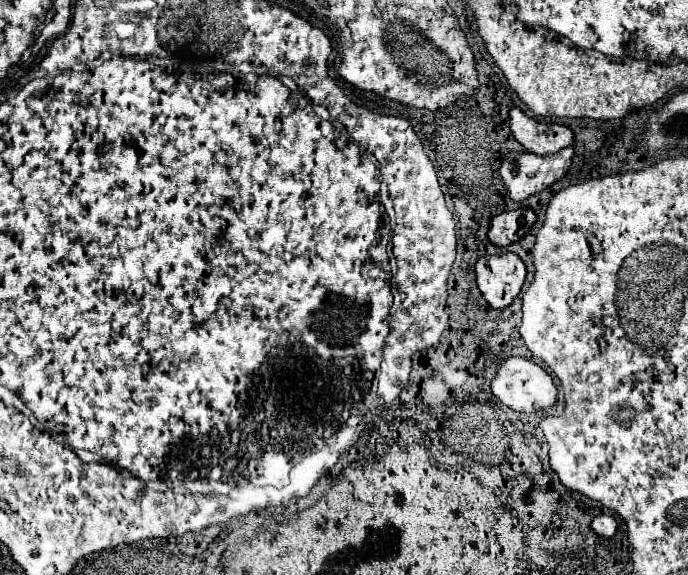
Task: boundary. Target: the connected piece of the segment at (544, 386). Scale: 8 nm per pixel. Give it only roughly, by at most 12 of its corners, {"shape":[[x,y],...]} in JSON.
{"shape":[[524,357],[498,365],[492,393],[516,411],[556,401],[552,377]]}

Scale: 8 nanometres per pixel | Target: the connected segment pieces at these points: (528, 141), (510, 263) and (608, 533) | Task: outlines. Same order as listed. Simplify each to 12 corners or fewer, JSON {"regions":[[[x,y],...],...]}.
{"regions":[[[510,109],[510,129],[526,151],[550,155],[572,145],[568,127]],[[516,253],[484,255],[474,271],[494,309],[520,293],[526,267]],[[598,515],[592,529],[602,537],[612,537],[618,523],[612,515]]]}

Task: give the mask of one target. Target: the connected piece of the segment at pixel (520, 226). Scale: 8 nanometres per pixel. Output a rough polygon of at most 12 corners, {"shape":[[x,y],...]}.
{"shape":[[530,207],[490,217],[488,239],[494,245],[518,241],[534,225]]}

